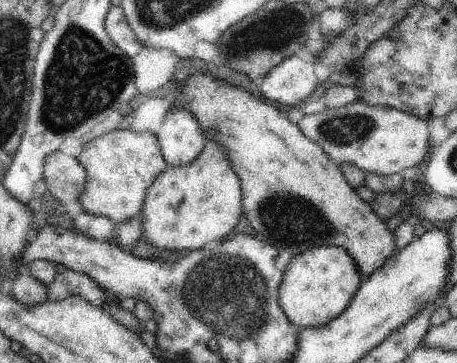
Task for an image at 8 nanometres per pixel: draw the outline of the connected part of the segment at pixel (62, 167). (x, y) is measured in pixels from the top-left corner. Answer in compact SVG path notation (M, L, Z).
M55 151L46 156L43 167L44 179L52 196L64 207L69 202L80 202L86 187L86 170L76 158Z

